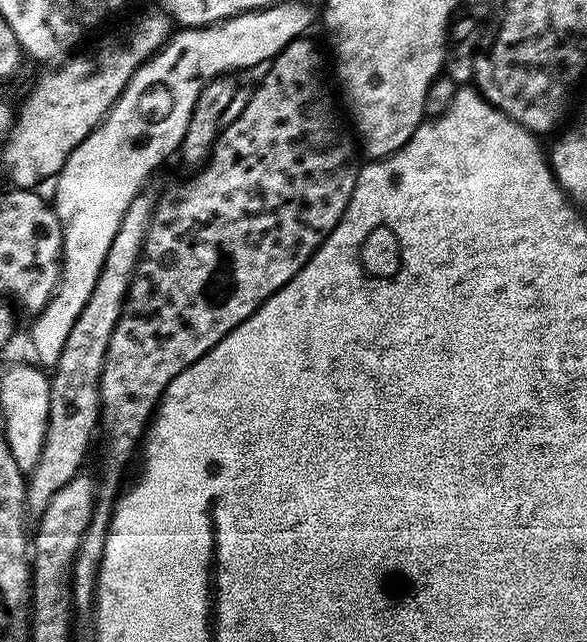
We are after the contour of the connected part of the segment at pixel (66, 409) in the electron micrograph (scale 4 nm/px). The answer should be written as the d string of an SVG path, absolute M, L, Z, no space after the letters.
M145 186L126 206L126 214L122 214L122 226L118 226L118 234L114 234L114 242L110 242L110 254L106 254L106 262L98 274L98 282L94 282L94 294L90 294L90 302L86 302L78 322L74 322L69 336L66 339L65 349L54 368L51 369L48 385L50 386L50 414L46 422L46 438L42 450L38 454L38 462L34 470L27 473L26 487L24 490L24 507L27 515L38 518L50 506L50 498L66 486L74 477L81 473L80 466L88 454L88 447L92 444L92 435L97 435L100 422L100 375L106 358L106 350L110 346L110 334L114 334L114 326L124 309L124 300L128 297L128 287L132 276L136 273L136 267L140 261L140 255L146 242L146 234L152 225L152 215L156 212L158 192L152 186Z

